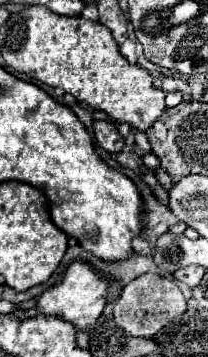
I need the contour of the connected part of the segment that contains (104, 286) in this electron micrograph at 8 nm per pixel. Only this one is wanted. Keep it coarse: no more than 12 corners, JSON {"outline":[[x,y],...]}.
{"outline":[[73,261],[37,307],[77,329],[107,305],[109,279]]}

